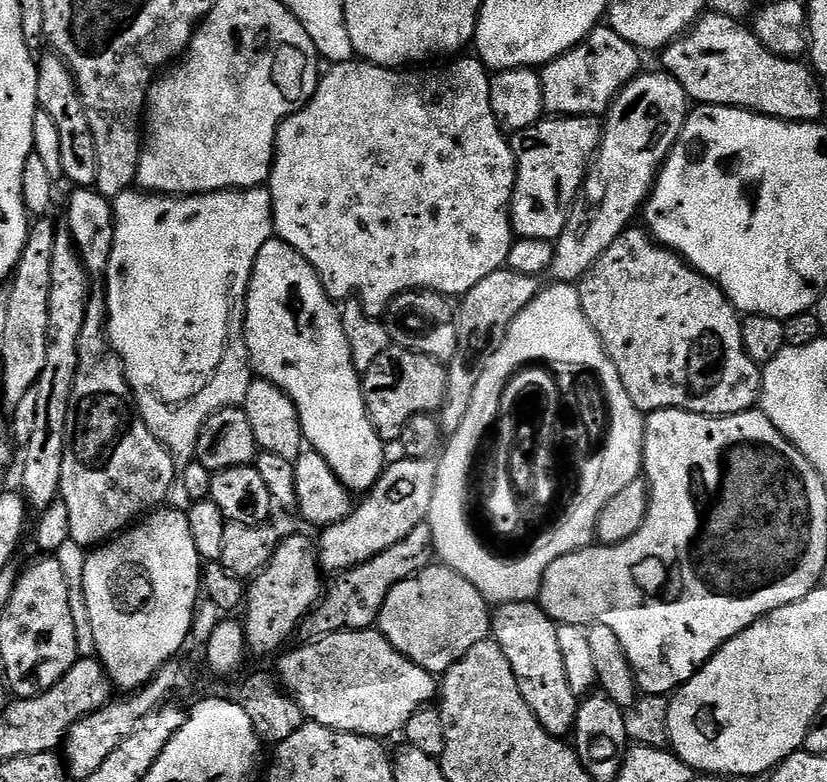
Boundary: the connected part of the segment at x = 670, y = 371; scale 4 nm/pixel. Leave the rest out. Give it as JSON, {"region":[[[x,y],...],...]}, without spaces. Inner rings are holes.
{"region":[[[629,230],[618,237],[614,246],[602,256],[600,261],[587,272],[584,279],[579,281],[578,284],[582,310],[586,314],[590,326],[596,331],[600,341],[603,342],[610,362],[614,362],[614,366],[622,378],[622,386],[626,386],[634,406],[638,411],[645,414],[658,410],[670,410],[671,408],[686,410],[703,416],[733,416],[739,412],[753,411],[760,399],[762,368],[761,365],[755,364],[750,358],[750,354],[744,345],[744,325],[741,313],[736,311],[726,294],[713,280],[708,280],[702,273],[696,271],[683,256],[670,248],[657,244],[647,231],[636,231]]]}

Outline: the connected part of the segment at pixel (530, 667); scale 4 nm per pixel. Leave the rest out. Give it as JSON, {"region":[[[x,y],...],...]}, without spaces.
{"region":[[[523,600],[499,605],[492,616],[490,632],[502,646],[502,654],[506,654],[506,662],[510,662],[514,678],[518,678],[518,690],[522,690],[526,706],[534,710],[534,718],[551,736],[567,737],[575,726],[578,698],[570,690],[570,682],[566,682],[556,621],[541,610],[539,603]]]}

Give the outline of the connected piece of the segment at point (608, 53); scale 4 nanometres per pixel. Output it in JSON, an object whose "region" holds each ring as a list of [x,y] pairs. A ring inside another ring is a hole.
{"region":[[[598,26],[576,48],[571,48],[566,54],[554,58],[549,64],[539,69],[540,81],[542,82],[542,102],[545,113],[553,117],[558,116],[594,116],[603,117],[616,101],[618,95],[631,80],[641,75],[640,59],[642,53],[626,38],[618,38],[614,29],[607,26]]]}

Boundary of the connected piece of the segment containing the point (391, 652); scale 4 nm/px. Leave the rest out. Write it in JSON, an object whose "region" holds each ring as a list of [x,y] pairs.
{"region":[[[363,628],[357,632],[332,632],[329,636],[319,637],[315,642],[304,643],[308,644],[293,652],[285,651],[279,657],[278,680],[283,691],[291,696],[311,723],[339,732],[385,738],[395,732],[396,735],[403,733],[406,722],[410,722],[413,714],[419,708],[429,707],[437,699],[437,677],[402,655],[379,630]]]}

